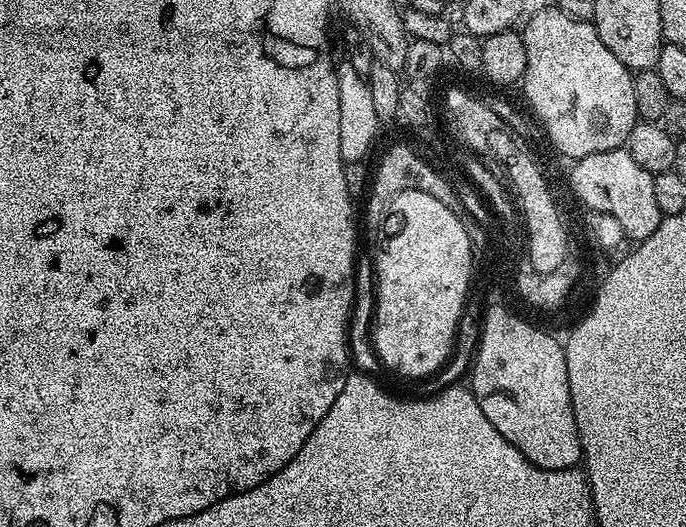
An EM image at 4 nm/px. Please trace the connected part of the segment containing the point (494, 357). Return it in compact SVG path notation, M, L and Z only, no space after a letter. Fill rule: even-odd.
M501 310L491 313L488 329L485 332L484 348L474 352L476 365L472 368L470 387L476 397L478 406L482 406L482 414L490 418L494 430L506 438L530 462L539 468L575 468L581 463L580 435L572 409L570 386L566 374L564 349L561 341L556 341L548 332L535 328L522 317L513 320Z

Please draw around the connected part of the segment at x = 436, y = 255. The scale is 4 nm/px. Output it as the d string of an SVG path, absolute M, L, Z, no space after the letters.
M406 190L393 196L390 201L392 216L396 221L388 228L384 241L380 244L380 253L376 256L376 284L374 283L374 327L370 332L370 340L374 345L374 352L380 355L380 360L392 372L400 376L428 376L436 372L444 364L448 351L452 348L452 339L457 339L460 327L460 317L465 315L468 302L469 287L473 282L472 248L470 238L462 226L462 222L455 216L455 209L438 202L434 194L422 194L422 190Z

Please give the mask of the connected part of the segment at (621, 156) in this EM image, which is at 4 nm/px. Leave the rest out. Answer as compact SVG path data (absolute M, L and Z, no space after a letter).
M627 147L590 154L575 161L572 167L572 192L593 212L612 215L629 241L639 242L650 238L658 230L662 213L654 198L653 173L647 172L631 157Z

